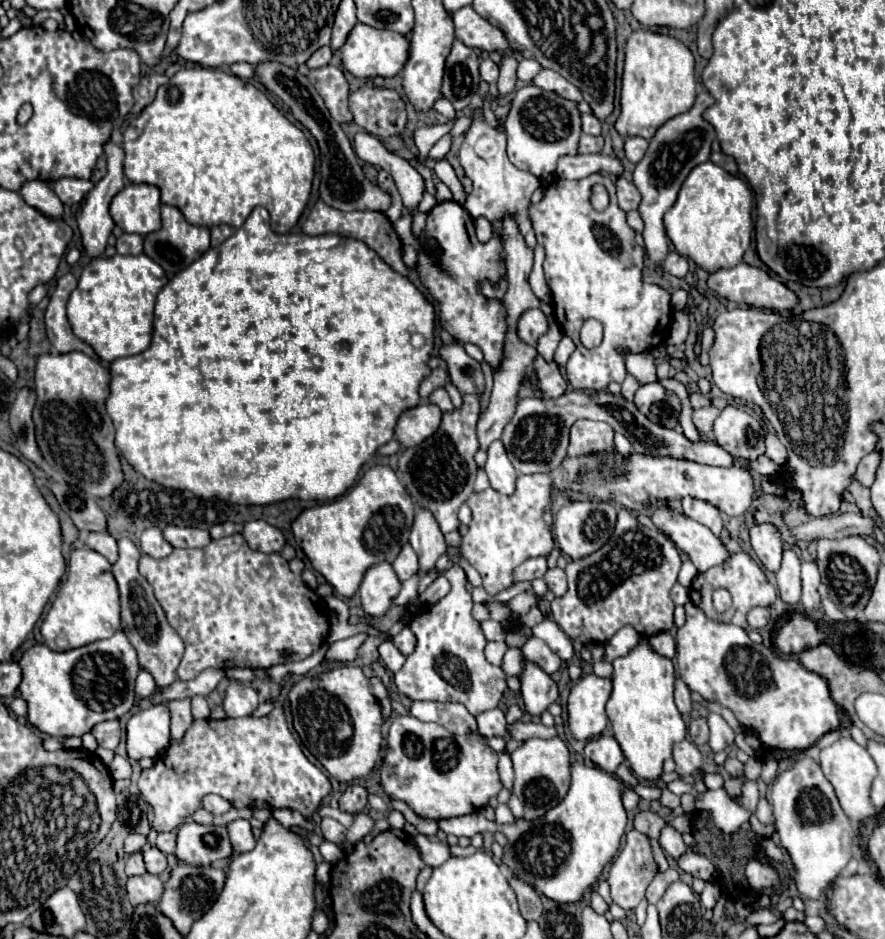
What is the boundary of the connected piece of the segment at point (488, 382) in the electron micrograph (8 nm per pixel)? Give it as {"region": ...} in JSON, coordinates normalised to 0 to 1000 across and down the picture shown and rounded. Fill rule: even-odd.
{"region":[[[545,384],[544,391],[548,403],[547,424],[545,424],[545,435],[547,435],[549,432],[549,426],[553,426],[557,411],[557,395],[548,384]]]}

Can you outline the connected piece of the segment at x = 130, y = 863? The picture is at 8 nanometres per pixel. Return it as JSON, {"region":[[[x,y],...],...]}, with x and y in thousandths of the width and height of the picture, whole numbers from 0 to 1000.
{"region":[[[154,907],[144,915],[141,929],[144,933],[151,933],[151,931],[163,931],[165,928],[160,907]]]}

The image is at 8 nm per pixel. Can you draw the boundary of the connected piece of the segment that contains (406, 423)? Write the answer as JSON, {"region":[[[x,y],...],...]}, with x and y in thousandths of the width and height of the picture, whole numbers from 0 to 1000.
{"region":[[[477,428],[477,430],[454,439],[454,443],[450,445],[450,452],[447,452],[450,471],[456,477],[475,473],[484,464],[488,464],[488,460],[493,460],[493,456],[497,454],[497,445],[499,445],[499,437],[486,428]]]}

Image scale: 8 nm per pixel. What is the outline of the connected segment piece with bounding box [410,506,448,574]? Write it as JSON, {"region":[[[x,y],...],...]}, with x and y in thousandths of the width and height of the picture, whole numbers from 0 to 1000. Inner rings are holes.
{"region":[[[470,539],[470,550],[463,567],[463,579],[475,596],[475,611],[490,605],[497,590],[504,588],[504,575],[497,567],[497,560],[493,558],[493,552],[486,545],[479,545],[479,541]]]}

